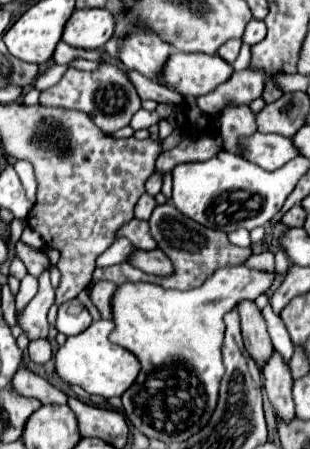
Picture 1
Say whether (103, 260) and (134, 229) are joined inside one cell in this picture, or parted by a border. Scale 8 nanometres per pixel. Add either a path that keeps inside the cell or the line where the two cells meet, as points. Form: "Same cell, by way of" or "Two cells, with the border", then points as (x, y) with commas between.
Two cells, with the border (115, 240), (126, 238), (127, 240), (131, 241), (131, 244), (136, 249)

